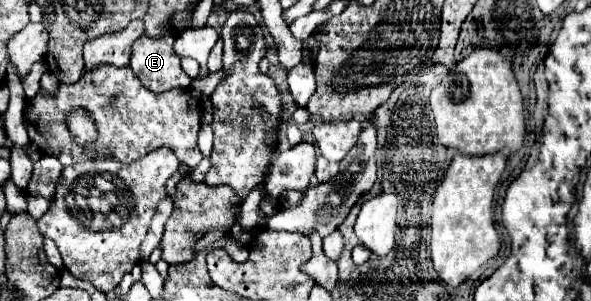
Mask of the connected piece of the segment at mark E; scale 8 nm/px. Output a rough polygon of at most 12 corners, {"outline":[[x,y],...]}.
{"outline":[[141,35],[129,67],[153,93],[187,89],[173,35]]}

